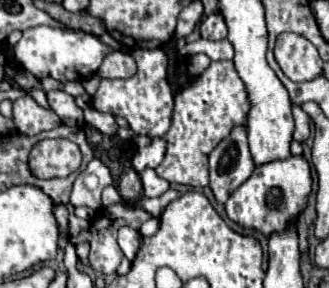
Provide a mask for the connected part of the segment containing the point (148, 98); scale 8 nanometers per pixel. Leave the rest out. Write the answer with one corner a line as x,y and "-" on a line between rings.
134,49
138,73
130,79
102,79
98,91
92,95
92,107
100,113
124,117
138,135
160,137
170,129
174,95
168,85
168,55
162,49

